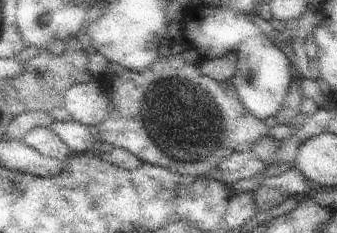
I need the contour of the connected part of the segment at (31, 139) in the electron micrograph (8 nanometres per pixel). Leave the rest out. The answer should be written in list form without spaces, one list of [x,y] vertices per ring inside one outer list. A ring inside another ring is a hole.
[[[37,127],[25,135],[24,141],[37,152],[52,159],[69,162],[73,151],[51,130],[51,127]]]

